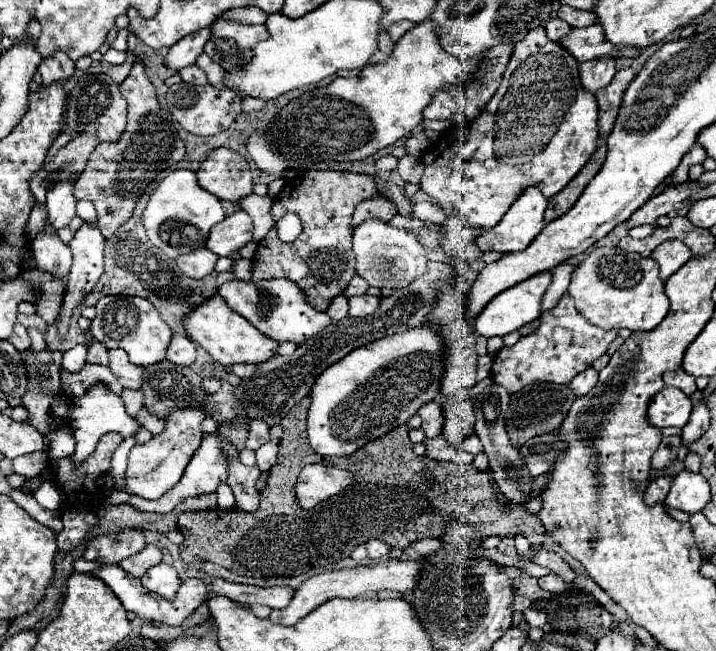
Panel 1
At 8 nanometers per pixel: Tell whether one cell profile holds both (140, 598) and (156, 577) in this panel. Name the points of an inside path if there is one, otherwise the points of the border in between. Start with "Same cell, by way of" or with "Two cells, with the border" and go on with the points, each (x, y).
Two cells, with the border (141, 578), (141, 582), (148, 591), (157, 593), (169, 600), (175, 597), (177, 590), (180, 588), (181, 581)

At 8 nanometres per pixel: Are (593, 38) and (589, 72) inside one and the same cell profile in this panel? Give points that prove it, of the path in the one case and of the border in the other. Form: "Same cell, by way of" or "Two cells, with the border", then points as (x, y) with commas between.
Two cells, with the border (579, 64), (585, 63), (586, 61), (591, 61), (592, 59), (599, 59), (600, 57), (605, 56), (616, 57)

